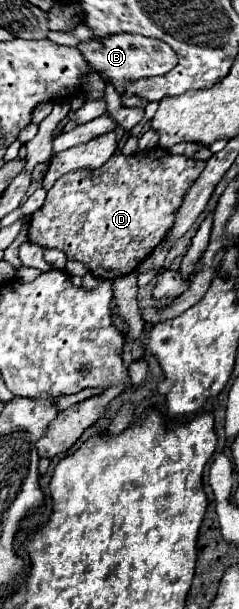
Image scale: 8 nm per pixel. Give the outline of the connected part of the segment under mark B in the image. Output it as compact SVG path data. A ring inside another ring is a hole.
M110 34L104 38L90 38L84 40L82 46L78 46L82 56L86 56L86 62L104 78L108 78L116 92L124 96L126 84L142 80L142 78L152 78L152 76L162 76L170 72L178 58L176 52L162 40L158 38L148 38L148 36L134 36L134 34Z

